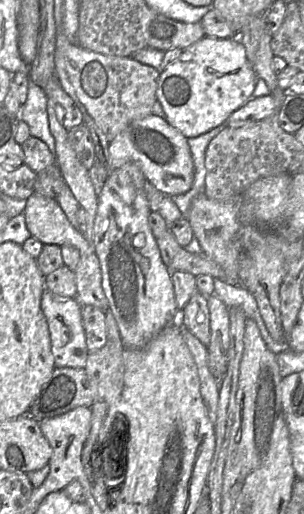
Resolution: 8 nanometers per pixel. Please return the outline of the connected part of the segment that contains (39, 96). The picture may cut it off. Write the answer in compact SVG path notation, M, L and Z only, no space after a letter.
M29 79L28 95L21 105L19 120L27 123L31 136L41 139L56 154L55 139L49 128L47 100L44 90Z

